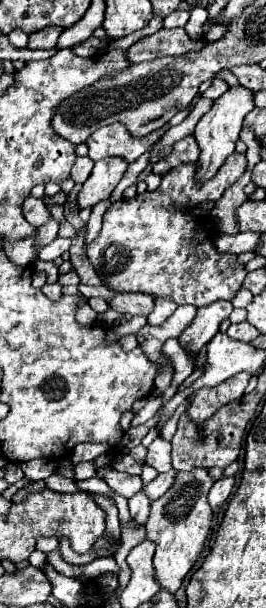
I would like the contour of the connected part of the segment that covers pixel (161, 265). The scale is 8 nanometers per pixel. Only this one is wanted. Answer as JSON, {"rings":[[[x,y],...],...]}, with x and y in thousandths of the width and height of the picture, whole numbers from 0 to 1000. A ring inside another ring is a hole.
{"rings":[[[876,250],[861,260],[853,260],[853,270],[838,270],[838,280],[823,280],[816,283],[816,289],[808,293],[793,293],[793,299],[778,296],[778,299],[763,299],[763,303],[748,303],[741,296],[733,296],[733,270],[703,270],[703,273],[688,273],[688,276],[658,276],[658,283],[643,283],[643,289],[620,289],[613,296],[605,296],[605,306],[583,313],[583,316],[545,316],[545,319],[530,319],[530,322],[508,322],[508,326],[492,326],[492,329],[440,329],[410,345],[402,345],[402,352],[395,352],[395,359],[387,359],[387,375],[380,375],[380,382],[365,385],[365,391],[335,401],[335,411],[327,411],[327,421],[335,421],[335,428],[342,428],[342,434],[357,438],[357,444],[365,444],[365,451],[372,451],[372,457],[380,461],[395,461],[402,464],[402,470],[425,477],[425,480],[545,480],[545,484],[568,484],[568,487],[628,487],[628,490],[643,490],[643,493],[658,493],[665,500],[718,500],[718,503],[786,503],[793,497],[808,497],[808,493],[876,493],[876,487],[906,477],[906,467],[914,467],[914,457],[929,454],[929,444],[891,431],[891,421],[853,421],[853,418],[823,418],[823,414],[808,414],[808,401],[793,401],[793,395],[801,395],[801,378],[786,378],[778,375],[778,359],[756,359],[756,365],[771,365],[771,372],[748,372],[748,355],[733,355],[726,349],[733,349],[733,339],[741,336],[756,336],[756,332],[778,332],[778,329],[823,329],[831,326],[831,319],[838,319],[838,313],[853,309],[853,306],[868,306],[876,299],[891,299],[906,289],[914,289],[914,283],[921,283],[921,253],[898,253],[898,250]]]}

